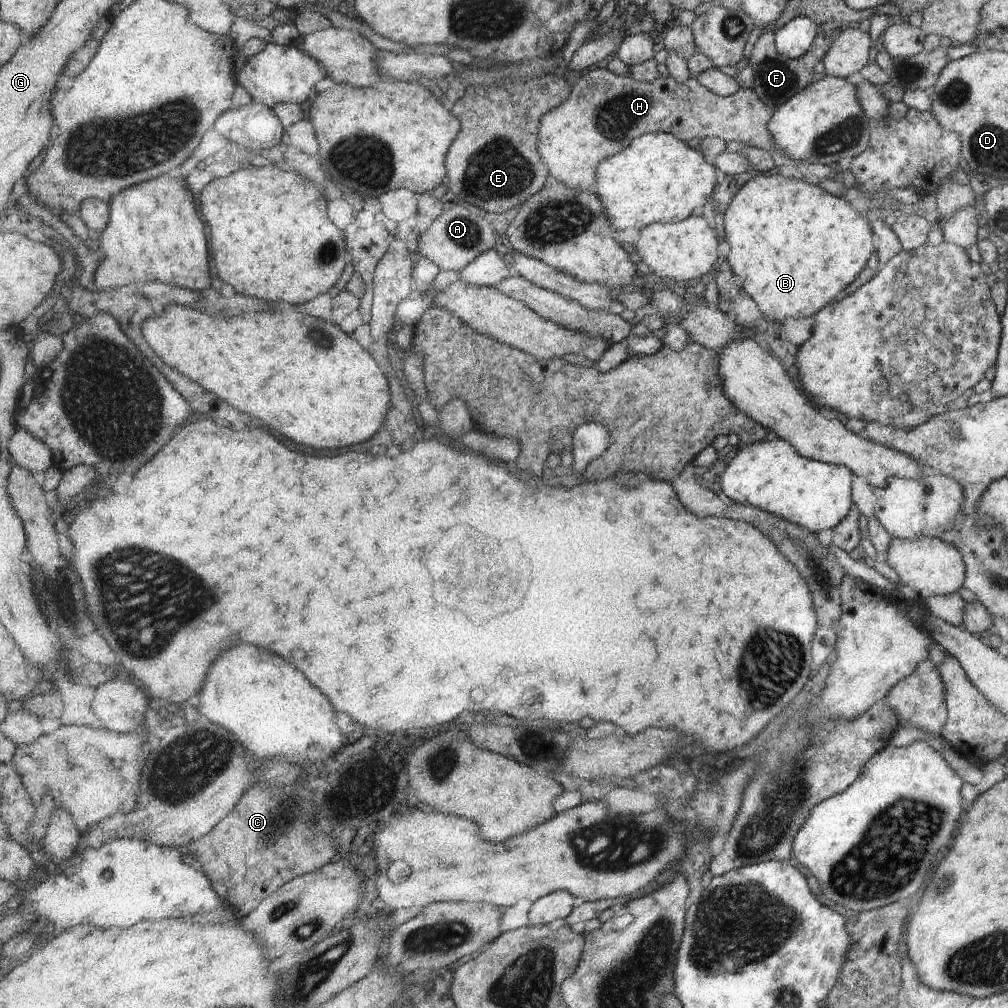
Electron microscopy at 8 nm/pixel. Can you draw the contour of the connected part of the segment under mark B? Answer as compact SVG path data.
M757 175L748 180L739 188L739 190L731 198L722 215L722 226L724 227L723 239L728 244L728 254L726 260L729 263L732 274L736 274L741 278L740 288L746 292L753 302L759 308L759 311L763 314L763 318L769 319L771 322L781 323L786 318L807 318L813 316L818 310L821 310L826 304L834 301L834 298L847 288L847 285L857 278L861 269L865 266L869 255L875 249L871 245L871 239L874 238L872 230L870 229L870 223L865 219L862 213L857 212L851 208L849 203L841 197L833 196L818 185L808 184L799 178L783 177L781 175Z

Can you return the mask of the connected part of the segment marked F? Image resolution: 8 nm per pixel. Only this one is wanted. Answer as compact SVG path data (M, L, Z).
M817 25L817 34L809 47L809 50L796 59L781 56L774 47L774 34L763 32L753 44L751 54L747 60L751 72L753 72L752 89L758 93L759 100L767 106L776 109L796 92L803 90L813 79L816 78L813 68L823 56L828 47L825 39L827 30L824 25Z

